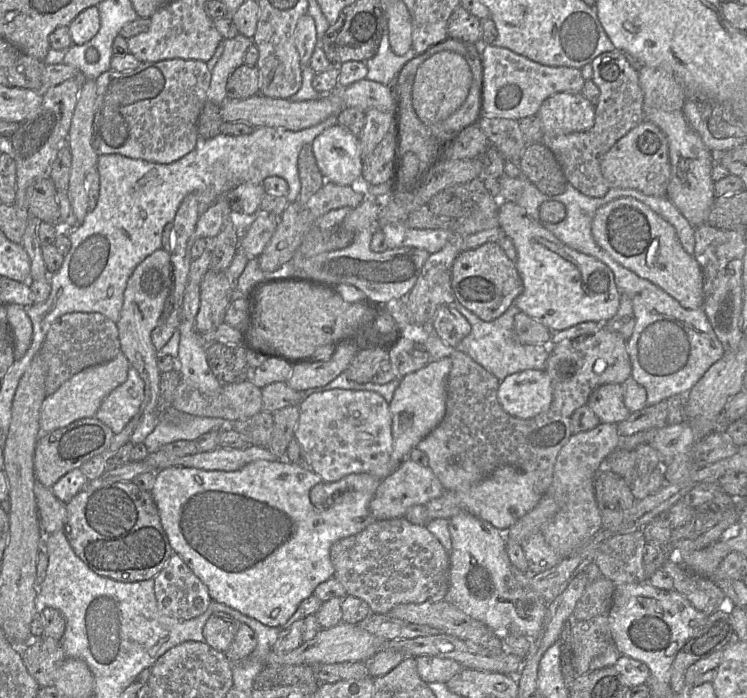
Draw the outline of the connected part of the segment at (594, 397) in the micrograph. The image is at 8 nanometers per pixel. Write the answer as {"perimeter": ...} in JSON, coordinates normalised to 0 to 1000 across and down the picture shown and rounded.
{"perimeter":[[[807,550],[790,564],[784,577],[805,606],[827,606],[837,602],[843,589],[834,574],[831,550]]]}

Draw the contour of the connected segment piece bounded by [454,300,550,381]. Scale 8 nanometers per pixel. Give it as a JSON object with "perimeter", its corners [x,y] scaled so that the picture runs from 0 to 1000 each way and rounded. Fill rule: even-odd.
{"perimeter":[[[609,430],[608,438],[631,466],[631,476],[618,486],[613,499],[627,507],[637,520],[669,546],[680,537],[700,530],[730,529],[731,516],[736,504],[736,497],[734,497],[734,494],[697,493],[688,486],[688,453],[696,447],[696,443],[688,436],[659,460],[647,460],[612,430]]]}

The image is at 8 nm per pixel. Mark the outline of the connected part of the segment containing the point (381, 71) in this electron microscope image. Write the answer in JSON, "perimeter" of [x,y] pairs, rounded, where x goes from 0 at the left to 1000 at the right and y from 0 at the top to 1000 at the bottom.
{"perimeter":[[[514,16],[514,42],[505,76],[489,87],[493,97],[490,113],[518,122],[530,110],[537,95],[556,79],[552,69],[548,74],[537,80],[525,73],[521,60],[518,21],[517,16]]]}

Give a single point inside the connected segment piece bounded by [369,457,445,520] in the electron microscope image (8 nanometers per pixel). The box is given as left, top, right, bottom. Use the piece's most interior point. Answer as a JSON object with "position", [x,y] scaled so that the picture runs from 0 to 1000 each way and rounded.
{"position":[550,693]}

